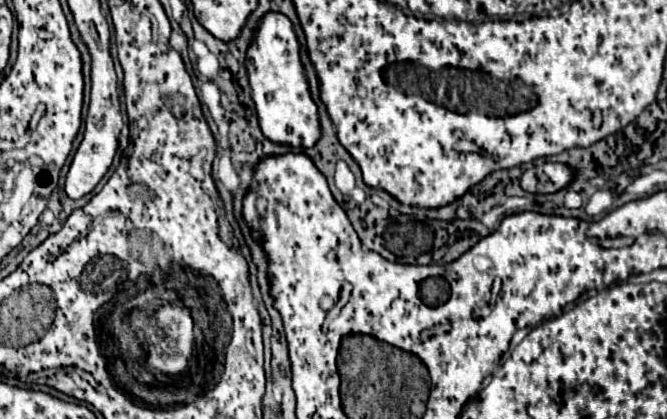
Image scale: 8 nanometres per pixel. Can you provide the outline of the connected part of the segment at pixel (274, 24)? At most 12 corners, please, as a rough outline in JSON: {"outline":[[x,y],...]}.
{"outline":[[269,12],[247,50],[265,138],[299,150],[319,110],[289,18]]}

